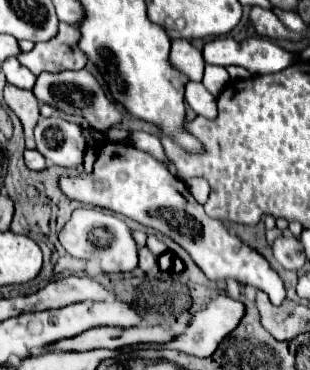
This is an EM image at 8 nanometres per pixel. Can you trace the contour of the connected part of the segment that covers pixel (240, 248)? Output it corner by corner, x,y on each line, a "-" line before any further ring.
105,142
97,152
93,172
79,176
61,176
59,188
71,200
107,208
169,236
189,252
193,262
209,280
233,278
241,284
255,286
269,296
273,306
281,306
287,298
285,284
271,268
271,264
259,252
253,252
253,248
233,236
223,226
223,222
209,218
203,206
191,196
185,182
175,178
167,170
167,164
153,158
149,152
137,150
131,144

